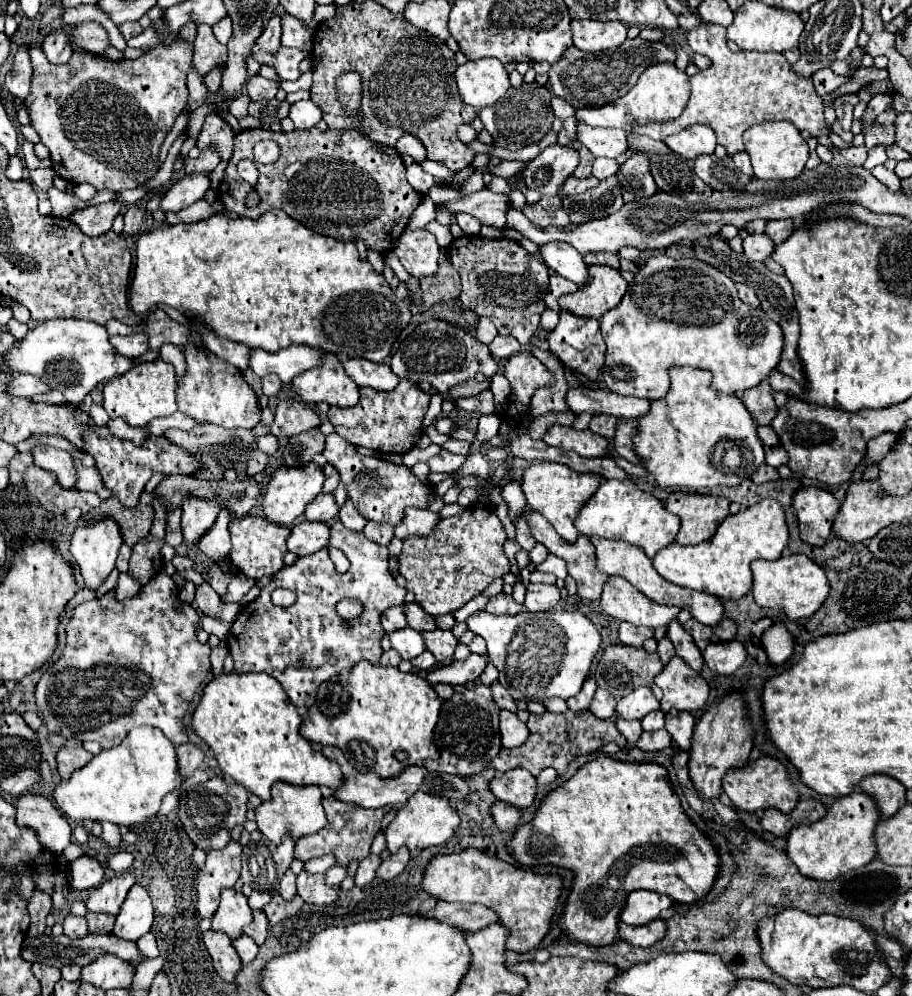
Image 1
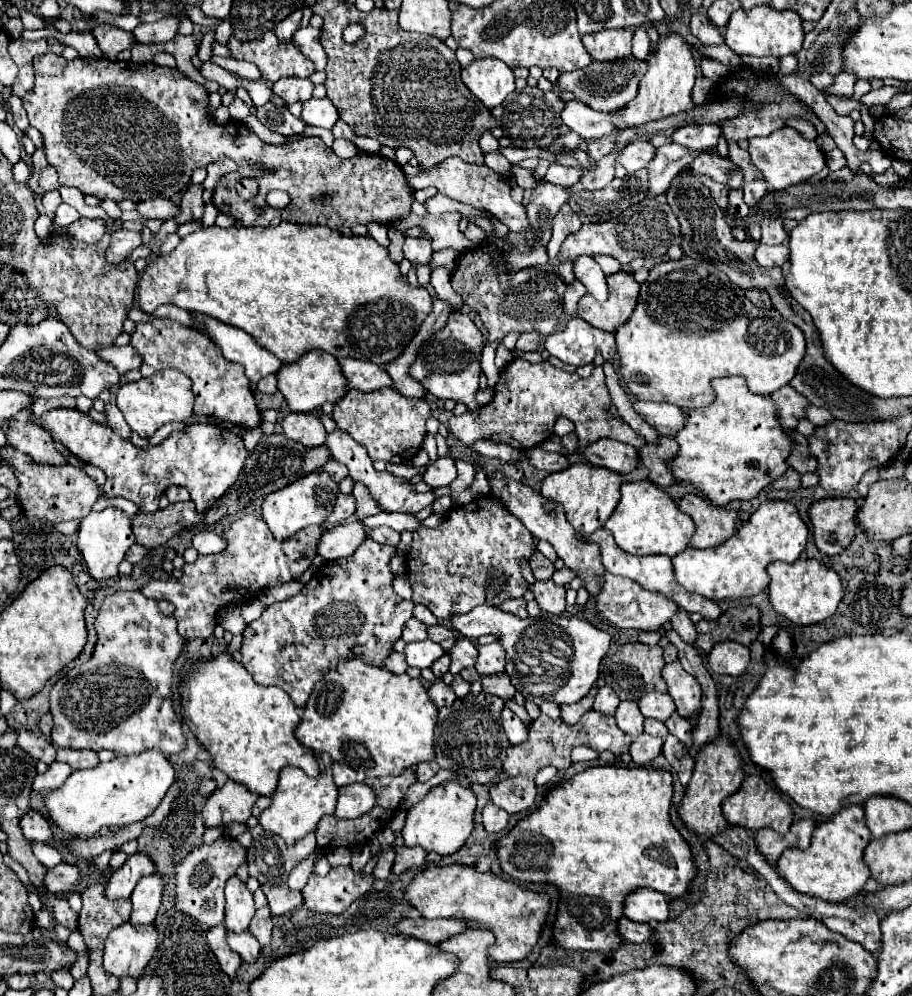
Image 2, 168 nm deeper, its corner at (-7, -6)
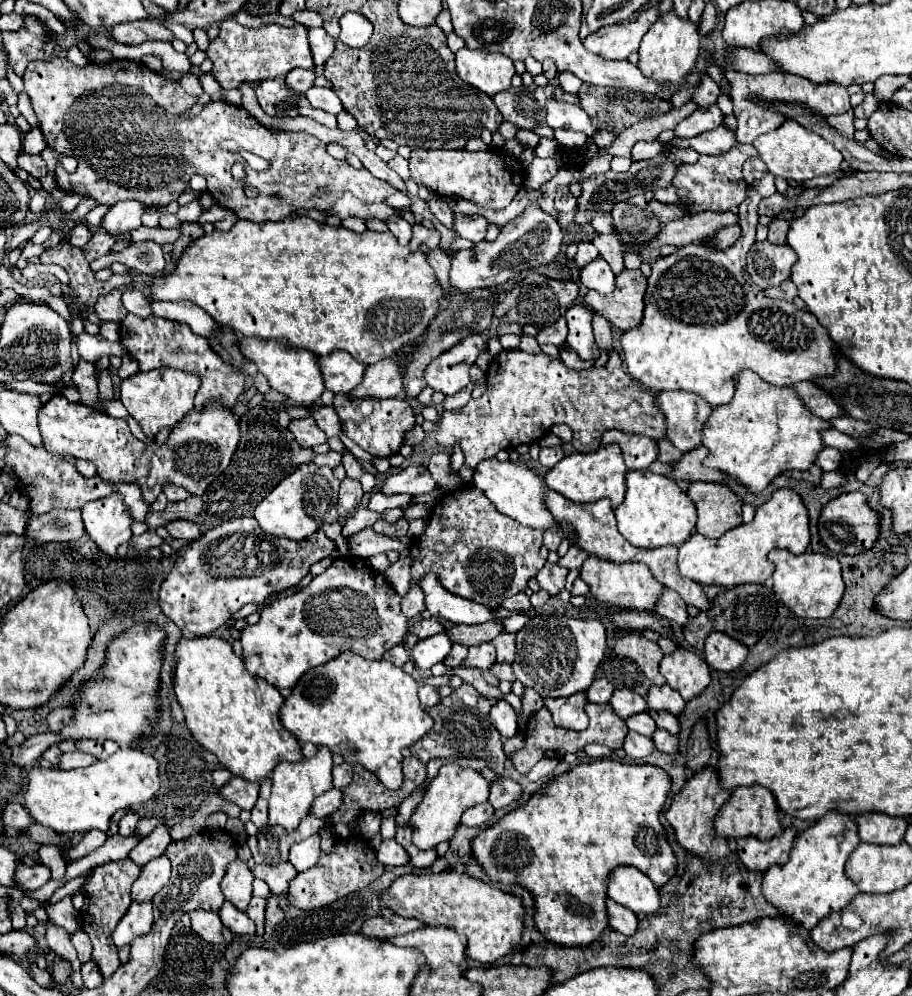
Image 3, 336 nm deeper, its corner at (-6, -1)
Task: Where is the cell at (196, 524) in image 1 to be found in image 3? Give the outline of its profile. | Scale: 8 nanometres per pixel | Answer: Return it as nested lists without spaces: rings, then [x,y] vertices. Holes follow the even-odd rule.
[[[53,396],[40,409],[38,419],[43,446],[49,452],[93,462],[97,474],[107,482],[137,484],[147,504],[155,502],[165,482],[179,484],[189,490],[189,494],[203,494],[207,486],[229,466],[239,442],[239,418],[231,408],[221,406],[221,402],[207,402],[201,410],[189,410],[161,446],[139,442],[125,420],[69,402],[65,396]]]

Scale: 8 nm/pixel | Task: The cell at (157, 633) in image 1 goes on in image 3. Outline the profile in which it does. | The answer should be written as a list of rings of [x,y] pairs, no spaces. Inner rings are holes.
[[[135,624],[121,636],[113,638],[107,646],[107,658],[103,668],[81,688],[79,704],[75,706],[73,720],[59,732],[37,734],[27,738],[21,746],[13,746],[13,764],[27,768],[37,764],[41,754],[61,740],[67,738],[93,738],[93,740],[115,740],[119,746],[129,746],[139,736],[151,734],[151,722],[157,718],[159,706],[159,668],[161,668],[161,646],[165,632],[159,626]]]

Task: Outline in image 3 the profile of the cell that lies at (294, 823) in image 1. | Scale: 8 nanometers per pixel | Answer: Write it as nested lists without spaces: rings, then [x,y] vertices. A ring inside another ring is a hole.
[[[319,748],[313,758],[303,758],[301,762],[281,762],[273,774],[273,790],[269,798],[269,824],[271,826],[283,826],[287,832],[293,832],[299,822],[307,816],[311,802],[333,788],[331,784],[331,752],[327,748]]]

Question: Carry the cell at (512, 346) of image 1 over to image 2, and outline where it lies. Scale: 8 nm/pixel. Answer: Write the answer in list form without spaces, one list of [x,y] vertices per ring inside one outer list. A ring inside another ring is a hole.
[[[522,333],[518,343],[516,343],[518,351],[538,351],[540,349],[540,335],[538,333]]]

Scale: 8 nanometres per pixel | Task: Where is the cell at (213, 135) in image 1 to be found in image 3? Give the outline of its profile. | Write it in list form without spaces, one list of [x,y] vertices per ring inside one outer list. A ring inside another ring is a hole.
[[[197,202],[181,206],[181,208],[179,208],[179,212],[177,212],[179,222],[197,222],[197,218],[199,218],[199,216],[201,216],[201,206],[199,206]]]

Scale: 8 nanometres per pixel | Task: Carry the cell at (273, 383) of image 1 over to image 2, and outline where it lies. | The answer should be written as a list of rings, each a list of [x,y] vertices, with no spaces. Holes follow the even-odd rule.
[[[268,375],[268,377],[260,379],[258,381],[258,389],[262,393],[276,393],[278,391],[278,379],[276,379],[276,375]]]

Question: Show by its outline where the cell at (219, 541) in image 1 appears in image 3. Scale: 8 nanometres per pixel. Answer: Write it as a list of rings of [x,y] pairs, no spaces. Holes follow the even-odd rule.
[[[177,520],[177,522],[169,522],[169,526],[165,526],[167,532],[173,536],[173,538],[179,538],[179,540],[197,540],[201,536],[199,532],[199,526],[189,522],[189,520]]]

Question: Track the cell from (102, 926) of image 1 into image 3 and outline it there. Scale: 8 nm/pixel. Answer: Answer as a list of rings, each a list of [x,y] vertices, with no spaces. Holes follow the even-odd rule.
[[[123,858],[123,860],[97,866],[91,880],[85,884],[85,906],[81,908],[83,928],[93,942],[93,960],[97,962],[105,978],[109,978],[121,966],[117,948],[113,946],[113,940],[111,940],[111,932],[115,930],[117,922],[123,918],[123,914],[131,904],[131,886],[139,878],[139,874],[141,874],[141,866],[137,866],[129,858]]]

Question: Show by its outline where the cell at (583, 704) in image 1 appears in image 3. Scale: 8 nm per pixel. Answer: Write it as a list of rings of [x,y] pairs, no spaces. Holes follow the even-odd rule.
[[[585,692],[567,696],[567,698],[543,698],[545,708],[551,712],[553,722],[561,728],[569,728],[575,732],[581,732],[587,728],[587,714],[585,714],[585,704],[587,696]]]

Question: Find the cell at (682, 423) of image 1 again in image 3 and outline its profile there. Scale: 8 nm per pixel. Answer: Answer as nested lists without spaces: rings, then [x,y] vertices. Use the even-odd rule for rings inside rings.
[[[743,370],[737,376],[733,402],[717,406],[705,424],[703,446],[709,448],[709,456],[703,464],[737,478],[751,492],[763,492],[775,476],[787,470],[811,468],[819,450],[825,448],[821,430],[827,428],[831,428],[829,422],[803,406],[793,388],[769,386],[755,372]]]

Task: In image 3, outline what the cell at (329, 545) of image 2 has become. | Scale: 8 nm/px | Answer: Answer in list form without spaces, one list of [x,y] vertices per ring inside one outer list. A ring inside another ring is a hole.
[[[371,528],[361,530],[359,534],[355,534],[355,536],[349,538],[351,554],[359,556],[359,558],[369,558],[373,554],[389,552],[389,550],[403,552],[405,548],[409,548],[409,544],[411,544],[409,538],[389,538],[389,536],[373,532]]]

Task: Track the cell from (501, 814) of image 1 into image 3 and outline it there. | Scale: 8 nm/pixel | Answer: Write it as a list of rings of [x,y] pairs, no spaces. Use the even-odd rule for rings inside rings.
[[[483,802],[483,804],[477,804],[477,806],[471,806],[469,810],[465,810],[465,814],[461,816],[461,824],[465,826],[481,826],[485,824],[491,816],[493,816],[493,806],[489,806],[489,802]]]

